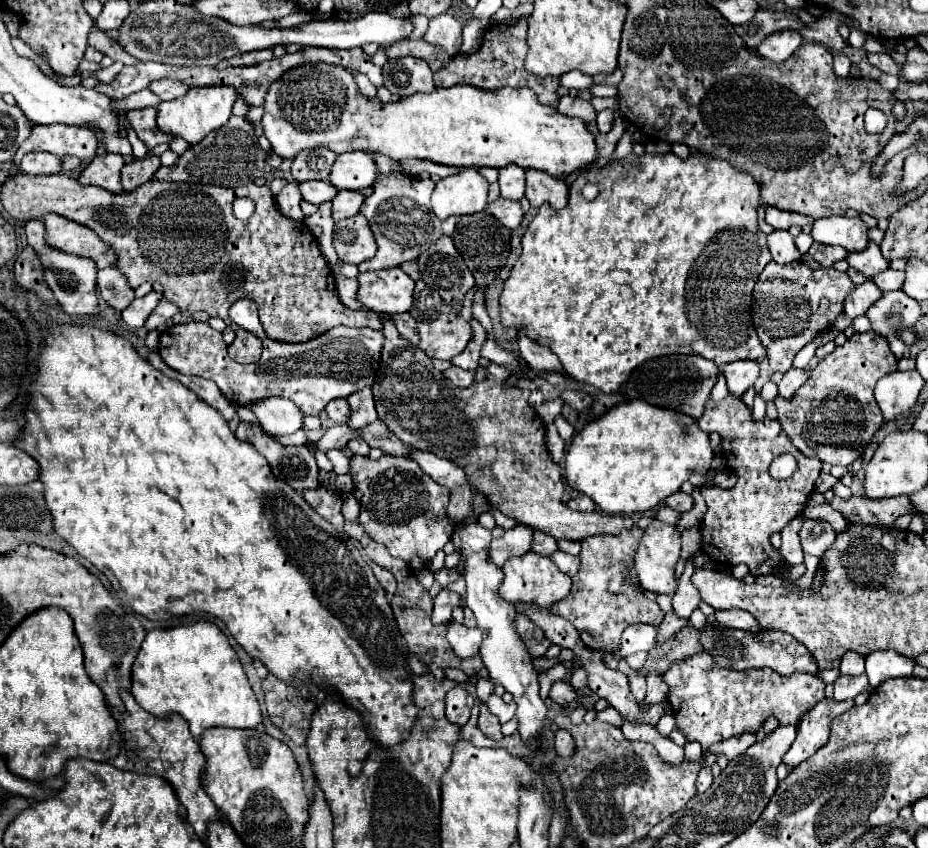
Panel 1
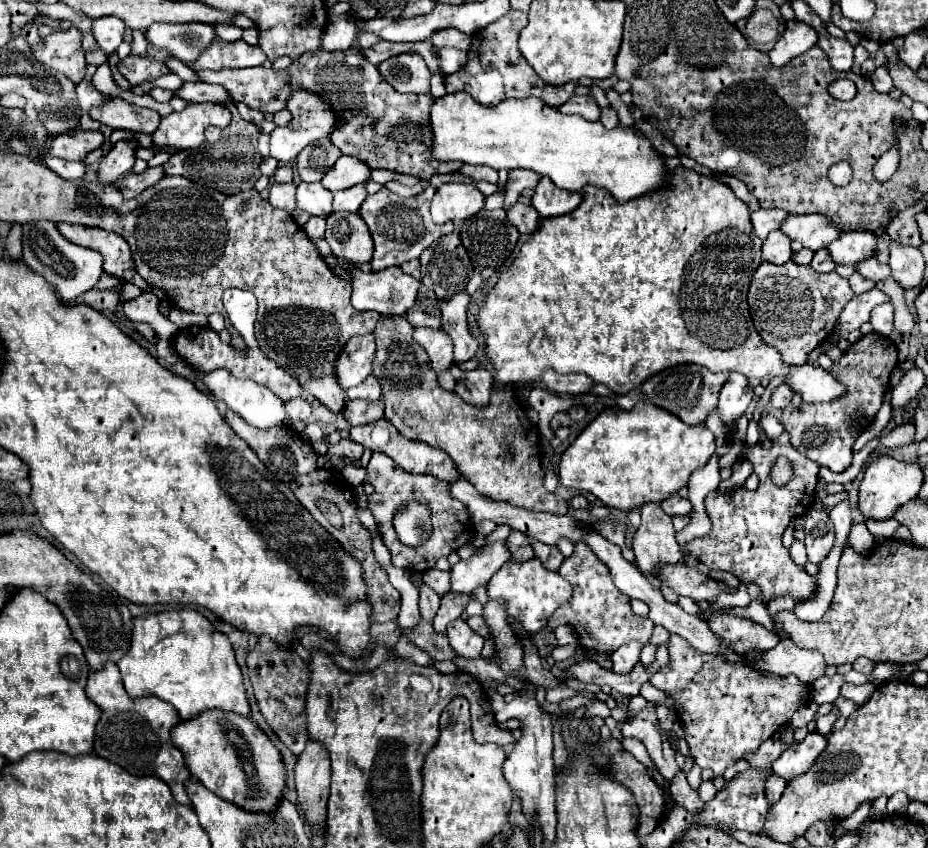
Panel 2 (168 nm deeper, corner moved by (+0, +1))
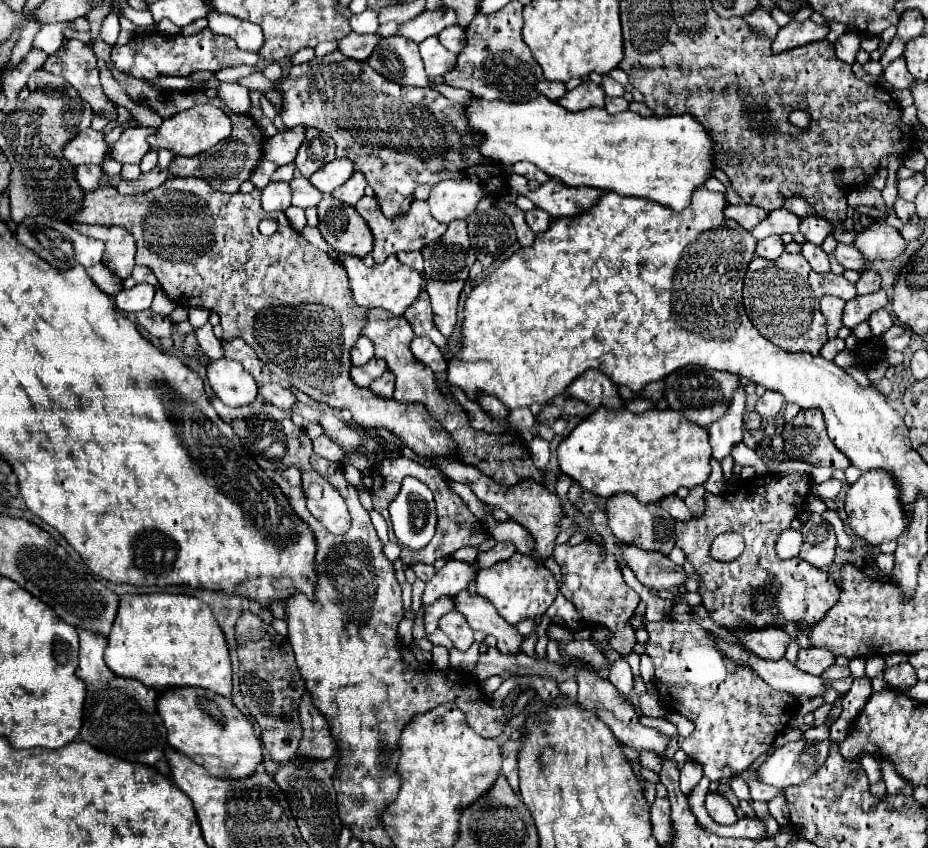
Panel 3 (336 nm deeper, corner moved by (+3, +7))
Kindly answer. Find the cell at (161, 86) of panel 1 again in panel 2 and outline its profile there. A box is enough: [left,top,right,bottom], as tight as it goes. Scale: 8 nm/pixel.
[175,82,231,104]

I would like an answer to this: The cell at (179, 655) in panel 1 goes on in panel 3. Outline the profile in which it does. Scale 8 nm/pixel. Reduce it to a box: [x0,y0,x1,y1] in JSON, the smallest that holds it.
[104,596,232,698]

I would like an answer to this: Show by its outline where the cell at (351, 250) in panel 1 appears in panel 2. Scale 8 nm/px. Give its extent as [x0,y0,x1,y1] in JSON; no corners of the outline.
[325,212,371,264]

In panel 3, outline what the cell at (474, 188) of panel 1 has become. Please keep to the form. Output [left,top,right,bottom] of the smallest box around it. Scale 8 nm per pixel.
[430,178,484,224]

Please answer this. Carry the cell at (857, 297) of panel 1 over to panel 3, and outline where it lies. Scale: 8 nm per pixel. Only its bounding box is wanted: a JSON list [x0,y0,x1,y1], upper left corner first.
[842,288,888,328]

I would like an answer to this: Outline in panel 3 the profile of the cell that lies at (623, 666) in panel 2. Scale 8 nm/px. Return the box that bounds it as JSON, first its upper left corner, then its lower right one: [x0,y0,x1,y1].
[608,656,634,696]

